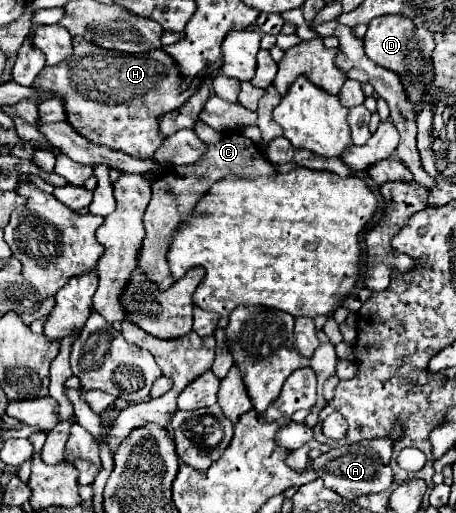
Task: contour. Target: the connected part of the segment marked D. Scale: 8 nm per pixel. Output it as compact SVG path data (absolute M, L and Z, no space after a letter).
M379 16L369 22L369 30L365 34L365 54L379 66L397 72L405 84L405 92L409 92L409 100L413 100L415 116L421 112L421 96L427 92L429 80L433 80L433 34L421 26L415 26L407 16Z

